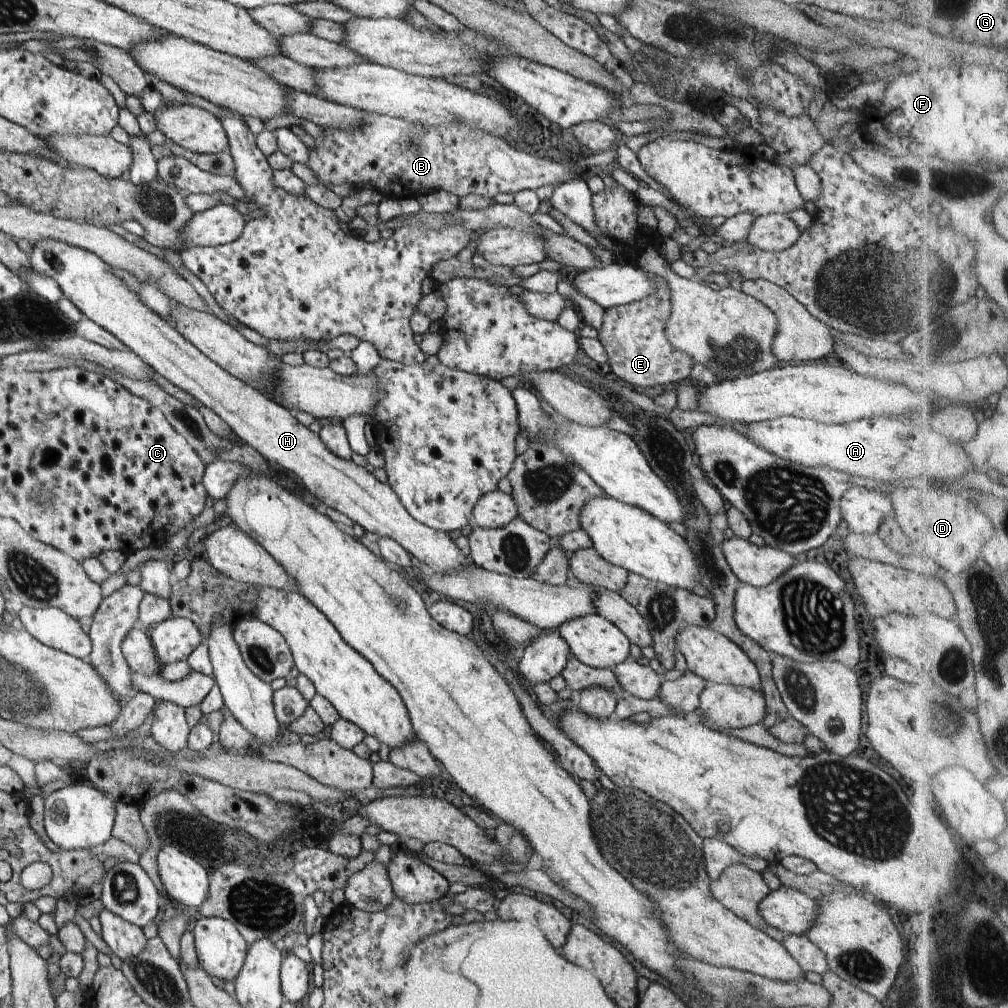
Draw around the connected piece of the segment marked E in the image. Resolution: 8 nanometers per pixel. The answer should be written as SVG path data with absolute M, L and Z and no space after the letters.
M648 273L648 276L656 282L654 292L648 298L609 308L604 312L604 322L598 332L598 340L609 359L605 369L619 382L632 388L687 383L694 362L688 354L672 348L664 334L671 312L668 282L652 273Z

